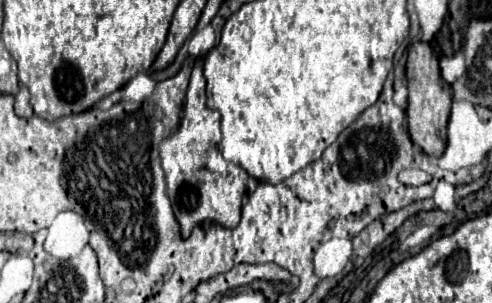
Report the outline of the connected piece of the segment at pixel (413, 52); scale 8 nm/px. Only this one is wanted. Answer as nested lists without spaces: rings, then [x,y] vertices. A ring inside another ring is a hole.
[[[414,42],[408,50],[406,62],[406,78],[408,78],[408,130],[410,138],[416,146],[420,146],[428,156],[440,156],[446,148],[446,124],[452,106],[450,84],[440,76],[438,60],[432,54],[428,42]]]

